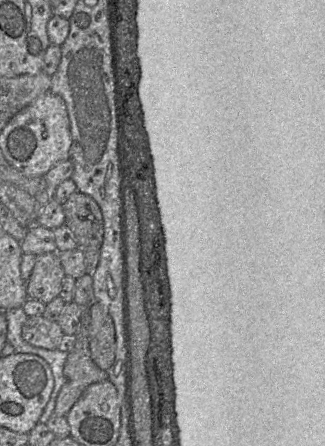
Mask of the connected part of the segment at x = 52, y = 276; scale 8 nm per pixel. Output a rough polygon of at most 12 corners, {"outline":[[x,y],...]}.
{"outline":[[58,252],[35,256],[29,298],[47,304],[66,275]]}

